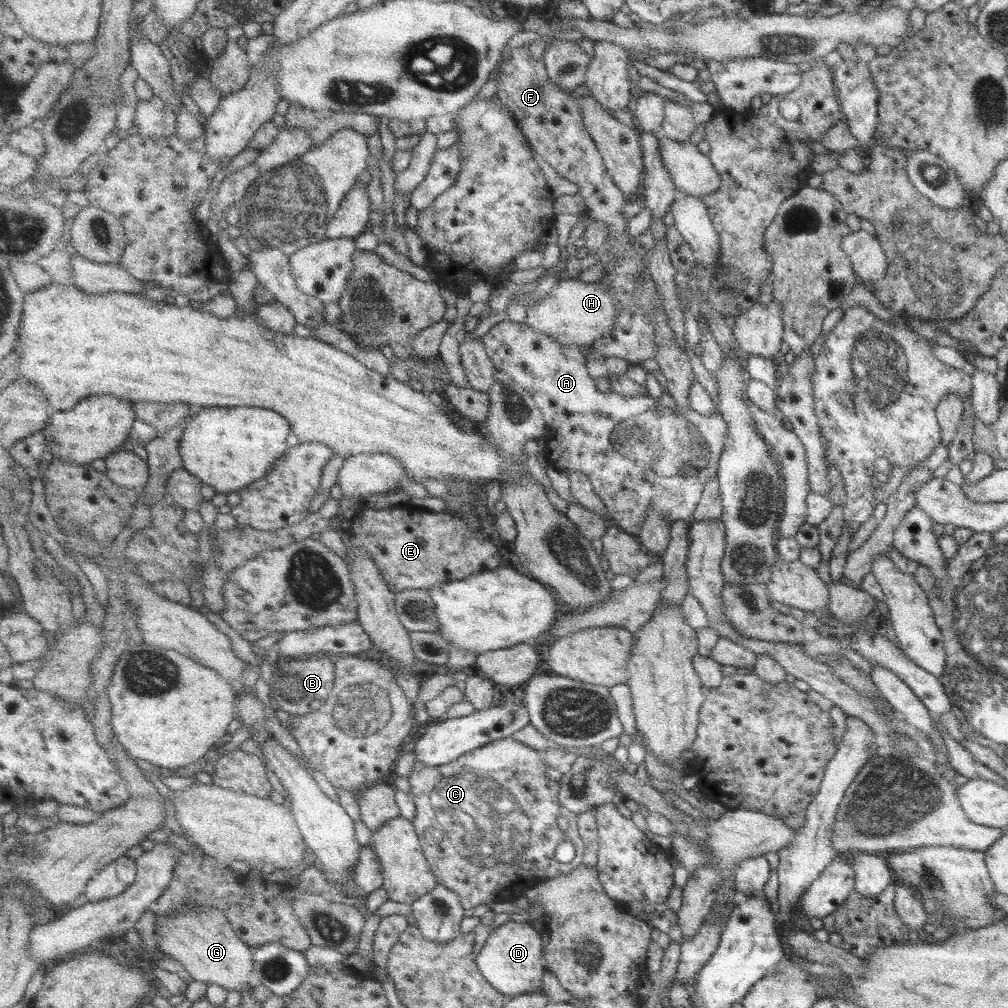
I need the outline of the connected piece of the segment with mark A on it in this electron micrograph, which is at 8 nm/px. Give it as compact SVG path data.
M500 322L491 326L484 341L498 370L511 374L534 395L543 410L547 422L545 461L566 472L580 470L592 478L595 492L606 504L613 524L640 536L651 509L667 513L672 522L695 522L706 484L716 479L718 474L719 466L716 464L719 464L718 458L726 448L730 432L727 421L718 411L704 416L703 412L686 408L667 395L657 399L656 396L626 396L614 390L608 394L601 392L588 372L581 347L562 344L527 323Z

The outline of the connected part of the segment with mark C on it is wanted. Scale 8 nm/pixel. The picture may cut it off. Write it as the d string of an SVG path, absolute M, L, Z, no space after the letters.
M514 737L496 740L490 744L487 744L486 747L478 748L474 752L468 752L468 754L460 756L458 760L454 760L454 762L450 762L450 764L445 764L438 767L431 767L422 761L416 761L415 768L410 774L411 783L413 784L411 796L414 798L414 801L418 807L418 816L416 817L416 820L413 820L413 823L416 825L417 831L420 833L424 852L426 853L428 860L431 861L431 864L434 865L436 876L439 877L439 882L444 883L448 888L451 888L454 892L457 892L457 895L467 909L476 908L476 906L482 906L484 903L491 904L492 902L496 901L500 889L504 884L504 872L512 868L512 860L516 860L516 856L524 856L524 848L528 848L528 844L532 844L532 827L536 828L535 831L538 832L540 836L550 836L552 840L540 840L540 842L538 842L538 846L536 846L536 856L526 860L526 872L530 874L530 876L525 879L526 888L530 888L530 886L534 884L534 880L537 880L537 884L539 884L539 882L548 880L549 878L556 878L560 875L569 875L584 862L587 851L584 840L582 842L572 841L576 848L576 857L573 861L564 863L560 862L558 858L554 857L556 856L556 848L558 848L562 842L568 840L569 838L566 835L566 831L560 828L560 824L558 824L558 816L570 818L570 825L576 828L579 826L579 815L561 804L560 794L562 783L560 780L558 782L548 777L548 767L549 764L547 763L543 752L528 746L528 744L524 744L523 742L516 740Z

